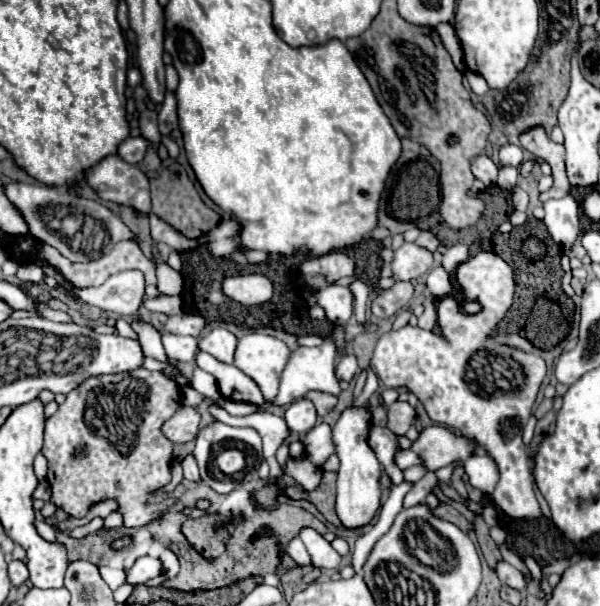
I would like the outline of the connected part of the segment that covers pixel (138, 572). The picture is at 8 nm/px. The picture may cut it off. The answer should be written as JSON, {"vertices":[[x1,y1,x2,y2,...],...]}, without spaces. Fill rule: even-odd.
{"vertices":[[143,556,143,558,137,558,135,564,127,570,127,584,139,586,139,584,145,584,147,580,155,578,157,574,161,574,161,562,157,558]]}

